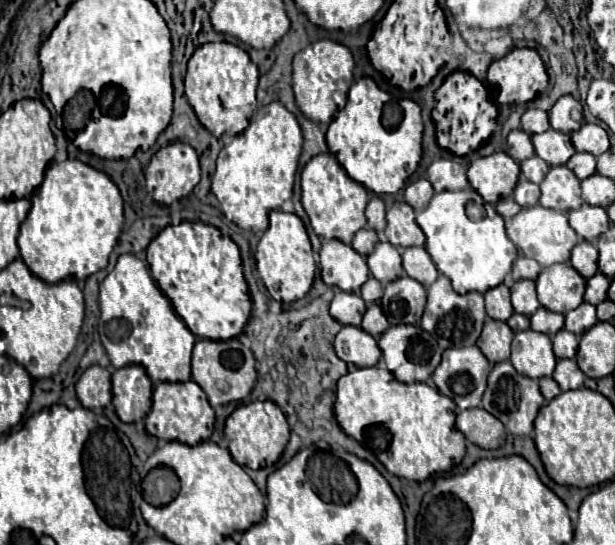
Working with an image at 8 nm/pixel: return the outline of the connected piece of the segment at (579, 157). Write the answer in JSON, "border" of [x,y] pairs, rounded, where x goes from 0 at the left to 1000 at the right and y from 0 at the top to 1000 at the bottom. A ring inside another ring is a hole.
{"border":[[[937,279],[924,301],[920,301],[943,330],[969,319],[969,290],[963,283],[946,283],[946,279]]]}

